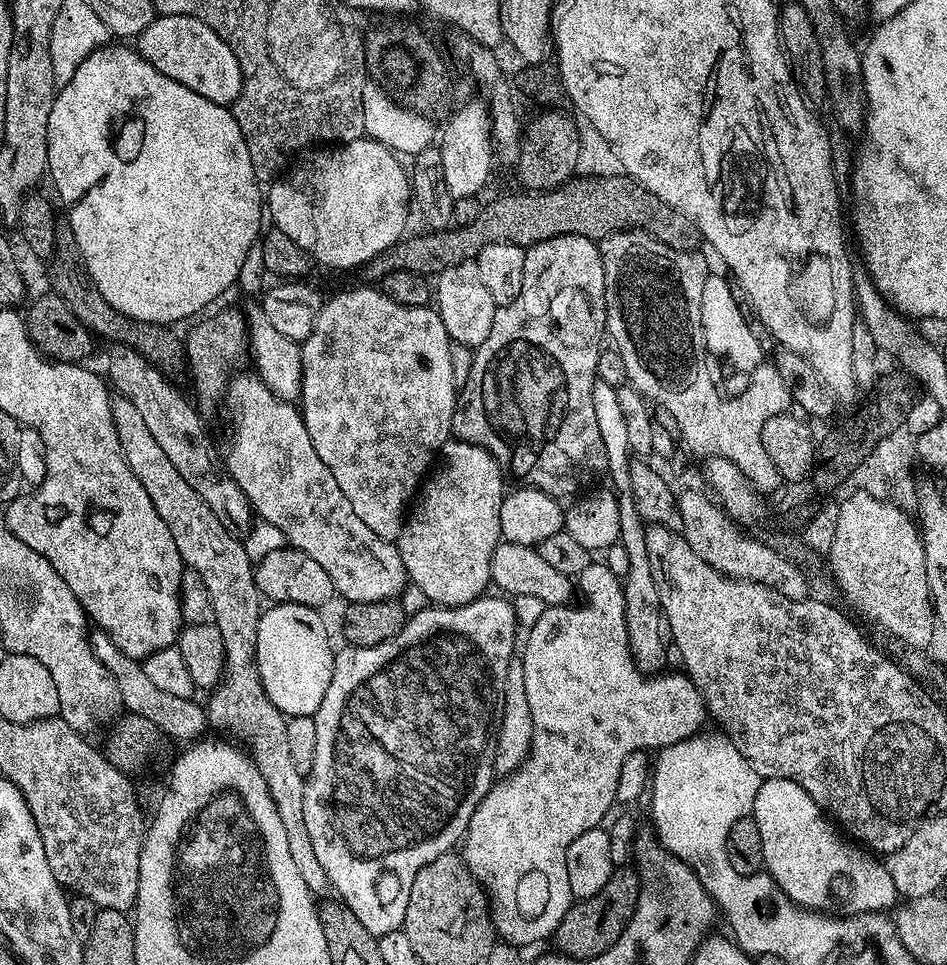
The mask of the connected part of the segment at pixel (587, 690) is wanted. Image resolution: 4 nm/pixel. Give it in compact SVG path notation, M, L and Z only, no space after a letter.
M594 560L590 566L586 566L586 569L582 570L582 574L578 578L578 588L588 595L588 601L585 604L580 604L577 608L572 608L571 603L558 604L555 606L548 606L543 609L544 613L537 618L532 624L532 629L528 632L528 641L523 641L522 652L524 648L524 657L522 657L522 663L524 665L524 685L526 686L526 702L530 702L530 714L532 715L532 748L528 752L528 757L524 759L523 764L512 773L511 776L501 779L499 782L493 783L492 788L487 794L482 798L482 802L478 802L478 806L474 810L474 814L470 818L468 823L468 829L464 832L464 838L462 841L462 855L464 857L464 865L468 867L469 870L474 874L476 881L484 887L484 891L488 893L488 903L492 909L492 925L496 927L496 935L501 941L507 942L513 946L525 946L524 944L536 944L539 940L544 940L555 933L556 928L562 922L562 918L569 912L574 903L574 897L572 891L570 890L570 877L566 875L566 850L570 846L570 842L574 842L574 838L579 838L581 834L586 834L586 830L591 828L599 828L605 823L604 815L611 810L612 804L617 803L616 799L616 785L620 782L620 771L624 765L624 760L630 758L636 752L641 750L659 750L670 746L674 742L682 742L683 740L689 740L691 736L697 735L701 731L700 728L706 721L706 709L704 706L704 696L697 690L694 686L694 682L689 678L683 671L677 670L673 676L668 676L669 674L645 674L637 670L634 658L630 654L630 642L628 641L628 631L626 630L626 614L624 613L624 585L622 583L619 573L615 572L614 569L610 568L608 565L600 562L600 560Z

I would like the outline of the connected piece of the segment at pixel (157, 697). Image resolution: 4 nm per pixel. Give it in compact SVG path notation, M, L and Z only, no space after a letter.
M93 629L89 633L91 648L94 650L95 657L110 670L112 677L115 678L115 684L119 688L119 696L123 709L131 715L146 718L152 722L157 729L165 736L172 737L183 742L192 742L199 739L207 729L207 711L188 697L186 699L175 697L174 694L167 693L154 685L154 682L147 677L143 668L143 663L130 658L116 646L109 642L109 636L100 629Z

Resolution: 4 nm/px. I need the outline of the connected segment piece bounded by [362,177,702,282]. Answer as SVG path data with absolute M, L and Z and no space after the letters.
M630 177L600 178L573 178L558 188L541 191L539 194L524 194L528 196L500 196L489 204L483 205L482 211L474 222L459 225L455 230L428 230L425 236L412 236L401 238L393 248L388 248L382 254L378 254L373 260L363 265L365 281L379 282L386 274L394 274L394 270L410 270L419 272L421 276L431 277L446 271L450 266L461 264L467 260L475 261L476 255L486 246L494 242L510 242L521 246L531 246L558 238L566 234L578 234L594 241L601 241L605 236L615 232L623 232L629 228L639 228L642 232L648 232L654 238L658 238L666 246L670 246L679 252L695 252L702 244L702 237L696 231L696 227L688 221L686 214L682 214L674 206L662 202L650 190L646 190Z

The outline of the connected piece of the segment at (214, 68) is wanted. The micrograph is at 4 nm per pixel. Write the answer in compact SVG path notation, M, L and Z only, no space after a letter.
M157 15L156 20L135 37L134 47L154 70L166 74L166 78L186 86L194 94L202 94L202 98L210 102L230 106L242 90L242 70L234 50L198 18Z

